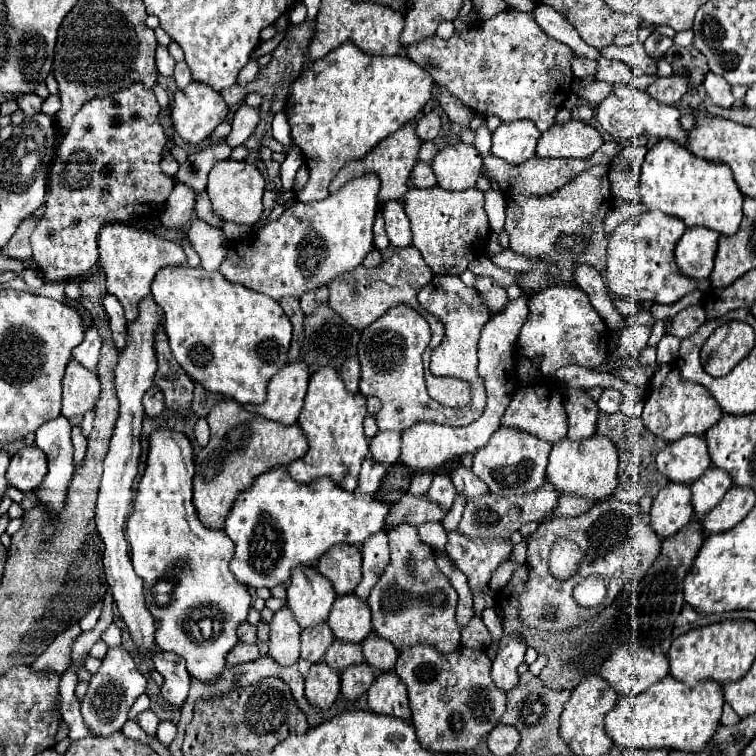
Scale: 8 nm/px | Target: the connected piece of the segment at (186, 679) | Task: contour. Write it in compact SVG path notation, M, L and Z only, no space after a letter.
M153 651L151 659L155 663L155 669L163 675L163 685L159 687L159 697L169 707L181 707L187 699L191 677L185 669L185 661L171 651Z

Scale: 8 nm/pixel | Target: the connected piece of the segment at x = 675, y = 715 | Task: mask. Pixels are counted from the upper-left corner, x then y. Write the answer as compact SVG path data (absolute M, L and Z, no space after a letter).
M665 677L639 697L619 697L613 711L605 715L605 733L625 749L677 749L701 753L721 721L723 695L715 681L701 681L695 689Z

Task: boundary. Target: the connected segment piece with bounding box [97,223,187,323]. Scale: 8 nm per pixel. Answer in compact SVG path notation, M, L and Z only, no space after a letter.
M127 223L105 225L99 233L97 247L99 247L99 255L101 255L99 261L101 261L101 267L107 277L107 291L121 301L129 323L133 323L137 319L137 305L143 297L149 295L149 287L151 287L155 273L169 265L187 265L185 251L181 249L181 245L155 237L149 231L137 229Z

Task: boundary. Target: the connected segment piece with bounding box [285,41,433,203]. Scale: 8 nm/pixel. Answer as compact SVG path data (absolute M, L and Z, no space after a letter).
M347 41L335 51L327 53L323 59L315 61L313 67L303 71L301 77L295 81L285 105L285 115L291 125L291 137L301 147L305 163L309 167L309 181L297 193L297 199L303 203L325 199L329 181L347 161L361 159L371 151L371 147L375 147L385 137L401 129L405 123L413 121L431 101L431 97L433 97L433 79L425 69L415 65L405 55L375 57L359 51L351 41Z

